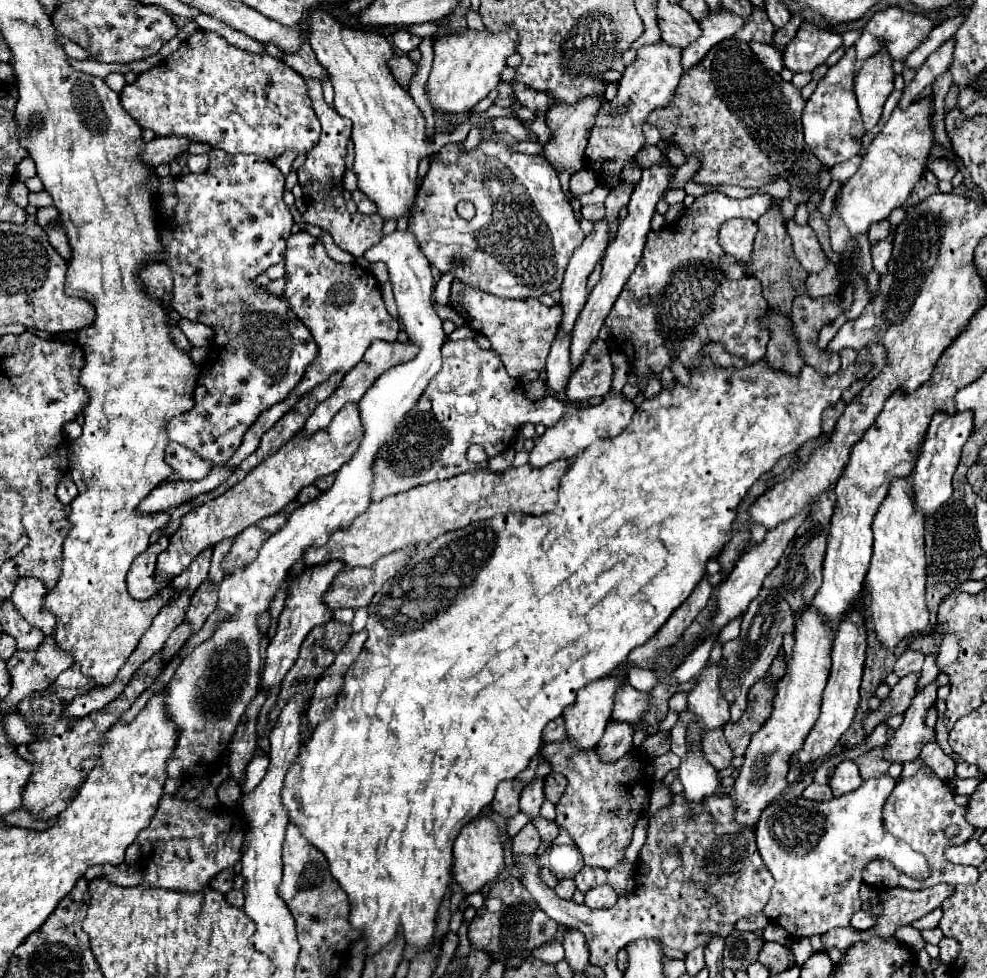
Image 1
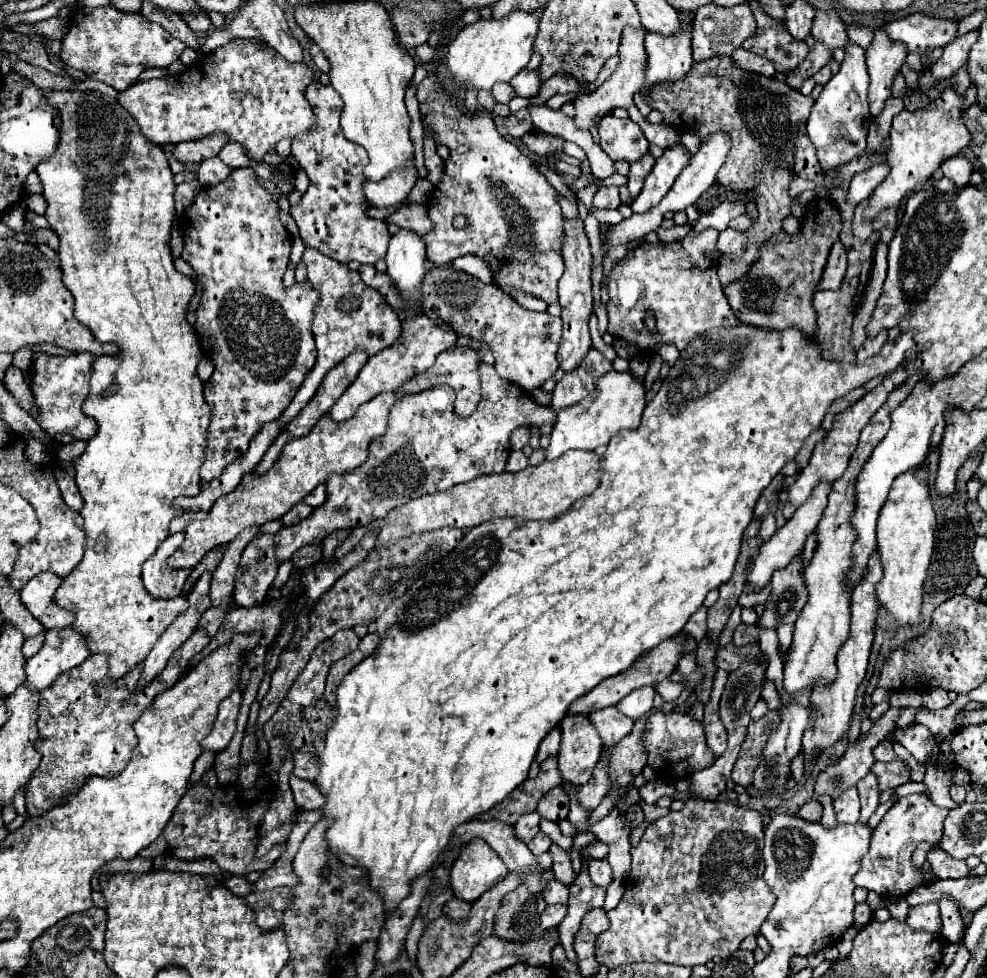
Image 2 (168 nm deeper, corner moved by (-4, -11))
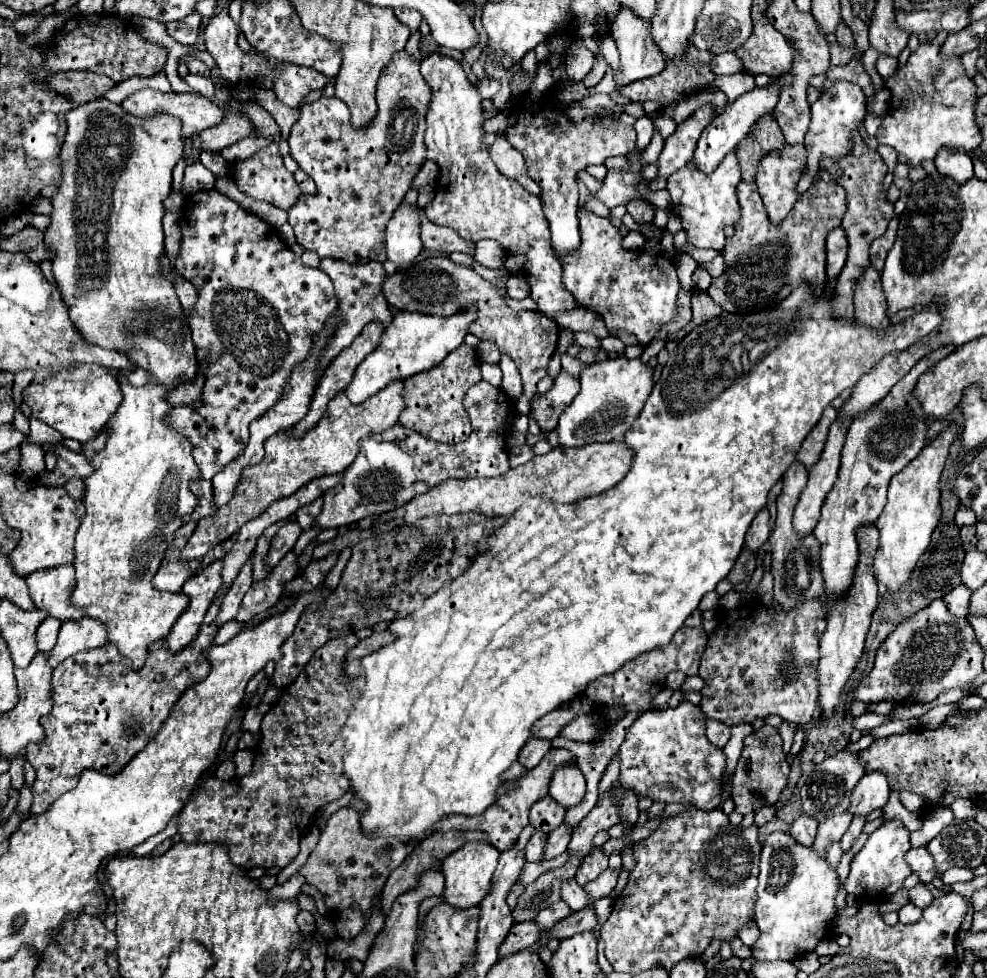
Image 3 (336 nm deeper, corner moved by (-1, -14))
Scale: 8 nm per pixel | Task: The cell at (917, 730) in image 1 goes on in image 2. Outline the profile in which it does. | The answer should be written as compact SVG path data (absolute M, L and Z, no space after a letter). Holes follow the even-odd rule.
M897 759L893 763L875 763L871 773L877 777L879 791L895 789L909 781L909 767L901 759Z

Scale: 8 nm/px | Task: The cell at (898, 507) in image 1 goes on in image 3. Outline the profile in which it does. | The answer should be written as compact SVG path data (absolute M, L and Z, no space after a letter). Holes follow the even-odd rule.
M946 428L938 438L922 448L900 474L896 474L888 486L888 502L876 522L880 530L880 548L874 560L874 578L888 592L898 592L912 576L918 558L926 552L930 536L940 522L940 474L948 456L948 448L954 442L956 428Z

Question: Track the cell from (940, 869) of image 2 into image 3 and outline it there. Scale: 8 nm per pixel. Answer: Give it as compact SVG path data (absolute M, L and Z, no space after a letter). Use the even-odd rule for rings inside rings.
M910 848L906 852L906 862L920 876L922 882L932 882L938 876L934 858L926 848Z

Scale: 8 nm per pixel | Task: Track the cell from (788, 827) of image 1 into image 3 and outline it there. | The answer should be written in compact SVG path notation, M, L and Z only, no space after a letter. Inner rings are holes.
M772 832L760 854L758 874L758 902L754 920L760 928L760 938L752 946L758 960L796 960L802 954L814 952L820 940L830 934L832 920L836 918L836 894L840 878L828 858L816 854L810 846L800 846L788 832Z

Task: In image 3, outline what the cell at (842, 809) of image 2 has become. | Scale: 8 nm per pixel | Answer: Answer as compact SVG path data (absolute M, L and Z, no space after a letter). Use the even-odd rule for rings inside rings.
M846 810L844 814L836 814L836 816L826 818L824 822L820 822L820 826L818 826L818 836L816 836L816 842L814 842L814 850L820 852L820 854L826 854L828 842L830 842L830 840L840 840L842 834L848 830L852 818L854 818L854 816Z

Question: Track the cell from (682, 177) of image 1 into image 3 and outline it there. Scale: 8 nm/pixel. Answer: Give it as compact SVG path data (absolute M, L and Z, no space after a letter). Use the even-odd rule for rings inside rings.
M772 82L768 88L754 88L752 92L742 94L738 100L728 104L726 110L716 120L712 120L712 124L708 124L704 128L704 132L702 132L700 140L698 140L698 148L694 152L696 170L702 172L702 174L714 172L718 168L718 164L724 160L724 156L728 152L732 152L738 146L738 142L750 132L750 128L756 124L756 120L774 110L774 106L778 102L778 96L780 96L778 86Z

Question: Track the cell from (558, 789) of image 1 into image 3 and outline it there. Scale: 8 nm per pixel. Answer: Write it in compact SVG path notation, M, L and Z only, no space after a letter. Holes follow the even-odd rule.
M546 796L546 798L542 798L540 802L536 802L532 806L532 810L530 810L530 824L536 830L552 832L554 828L558 828L564 822L564 814L566 814L566 810L560 804L556 804L554 798Z

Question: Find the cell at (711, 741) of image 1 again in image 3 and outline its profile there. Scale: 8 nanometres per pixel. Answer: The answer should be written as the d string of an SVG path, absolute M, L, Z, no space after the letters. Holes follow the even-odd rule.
M706 718L706 738L716 746L716 748L722 748L728 738L730 738L730 728L724 726L724 722L712 722L710 718Z

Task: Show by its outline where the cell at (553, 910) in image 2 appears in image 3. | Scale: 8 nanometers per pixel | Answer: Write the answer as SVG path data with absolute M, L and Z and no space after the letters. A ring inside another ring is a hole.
M532 920L532 922L520 922L514 924L510 934L506 936L504 944L500 946L500 956L508 956L508 954L516 954L518 950L528 948L532 942L536 942L540 938L540 926Z

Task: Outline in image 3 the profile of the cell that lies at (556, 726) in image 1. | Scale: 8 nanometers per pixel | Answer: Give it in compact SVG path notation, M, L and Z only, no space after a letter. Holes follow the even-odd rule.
M532 738L532 742L528 742L528 744L522 748L518 762L524 764L524 766L530 770L530 768L538 766L538 762L544 758L544 754L546 754L550 748L552 748L552 746L550 746L550 740L546 740L546 738Z

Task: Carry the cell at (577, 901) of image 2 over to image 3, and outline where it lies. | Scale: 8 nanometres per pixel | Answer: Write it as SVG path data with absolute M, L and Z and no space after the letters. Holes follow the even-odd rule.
M608 868L596 880L588 882L588 886L584 886L584 892L592 898L592 902L608 896L614 890L621 869L613 871Z

